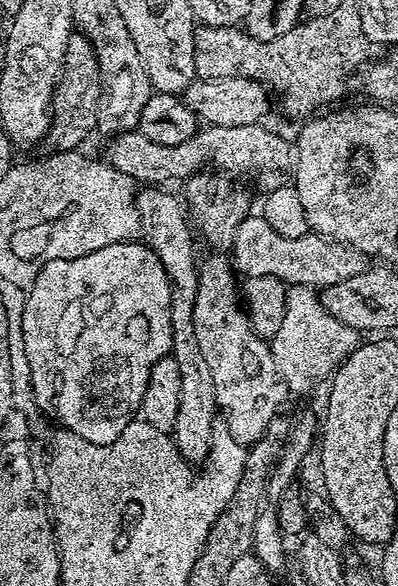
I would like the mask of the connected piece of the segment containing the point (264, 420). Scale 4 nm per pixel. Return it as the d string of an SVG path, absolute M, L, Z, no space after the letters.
M208 255L201 258L196 273L198 277L198 293L194 301L194 334L198 336L198 353L206 361L210 369L210 381L214 385L214 397L219 414L224 414L223 426L234 437L234 441L247 449L268 432L268 426L281 414L280 406L284 403L286 386L276 370L272 348L263 338L252 330L252 323L242 306L238 294L237 272L232 266L231 258L224 255Z

